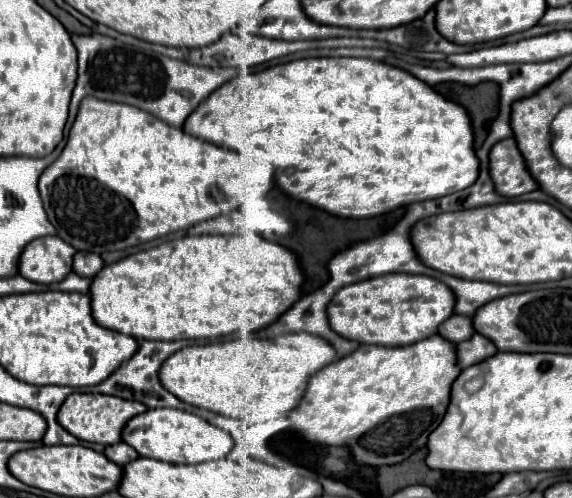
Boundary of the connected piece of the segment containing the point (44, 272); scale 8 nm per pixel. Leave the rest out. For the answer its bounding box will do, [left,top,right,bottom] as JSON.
[20,236,76,284]

